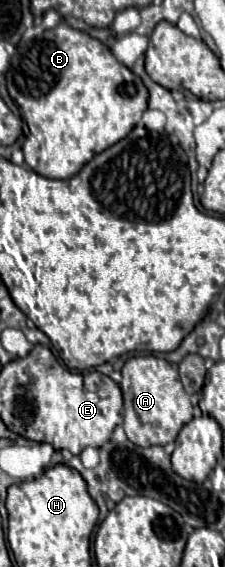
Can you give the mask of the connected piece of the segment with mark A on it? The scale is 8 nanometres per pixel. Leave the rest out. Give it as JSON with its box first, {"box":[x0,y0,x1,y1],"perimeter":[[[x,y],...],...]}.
{"box":[121,355,193,447],"perimeter":[[[139,355],[127,359],[121,373],[123,429],[129,441],[139,447],[173,443],[181,427],[193,417],[193,405],[179,381],[177,367],[155,355]]]}

